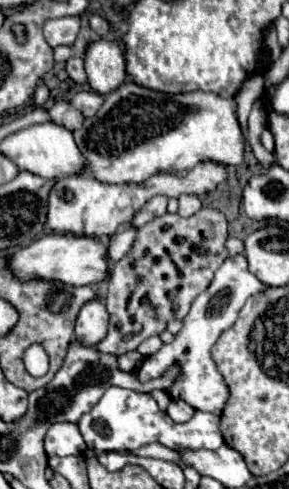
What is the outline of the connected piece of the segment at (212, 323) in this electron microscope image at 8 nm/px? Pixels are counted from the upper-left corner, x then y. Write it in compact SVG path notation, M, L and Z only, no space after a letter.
M244 255L226 259L224 265L216 271L216 277L210 283L210 287L192 302L186 319L182 321L184 327L176 335L176 339L170 345L162 345L162 349L158 353L144 359L140 371L136 373L138 381L146 383L150 379L156 379L158 375L162 375L166 371L166 367L170 367L172 363L180 363L182 379L178 379L178 383L174 383L170 395L174 399L184 399L198 411L210 411L214 415L220 415L228 401L228 387L226 387L222 375L218 375L218 369L214 367L210 349L214 345L214 339L218 339L218 335L236 321L238 311L242 309L246 299L264 289L268 289L268 285L258 281L258 277L248 271L248 261Z

